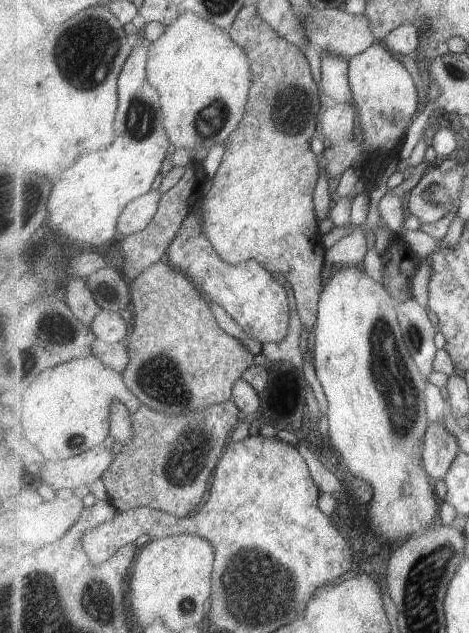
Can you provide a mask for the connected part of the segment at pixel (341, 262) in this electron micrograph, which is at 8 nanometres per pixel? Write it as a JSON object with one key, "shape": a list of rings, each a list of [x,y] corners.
{"shape":[[[363,225],[358,229],[352,229],[346,237],[326,250],[325,265],[330,265],[334,269],[341,266],[362,267],[366,251],[368,251],[368,239]]]}

